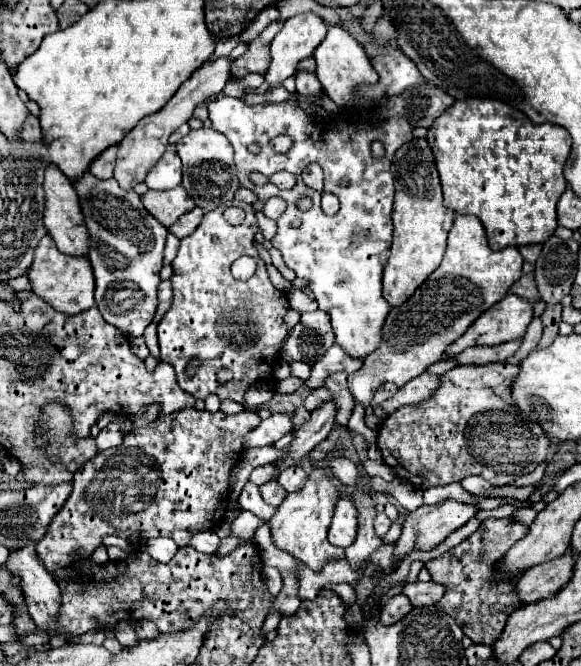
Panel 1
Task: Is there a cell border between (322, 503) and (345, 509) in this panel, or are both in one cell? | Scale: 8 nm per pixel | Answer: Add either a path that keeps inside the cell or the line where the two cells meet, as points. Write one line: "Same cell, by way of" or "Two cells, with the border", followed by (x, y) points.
Two cells, with the border (341, 494), (334, 509), (334, 514), (331, 520), (331, 525), (327, 534), (327, 538), (332, 545), (335, 545), (336, 547), (343, 547), (345, 550)

